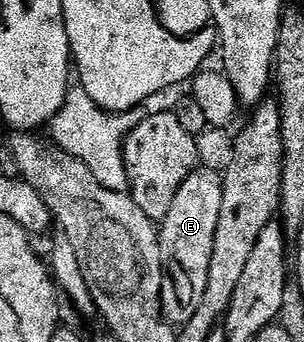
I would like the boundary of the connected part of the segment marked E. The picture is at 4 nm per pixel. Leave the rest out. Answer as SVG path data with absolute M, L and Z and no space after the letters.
M193 169L180 185L170 210L158 226L160 251L163 254L161 280L163 317L172 324L183 324L192 316L208 279L210 256L214 252L214 232L222 206L219 177L208 170Z

